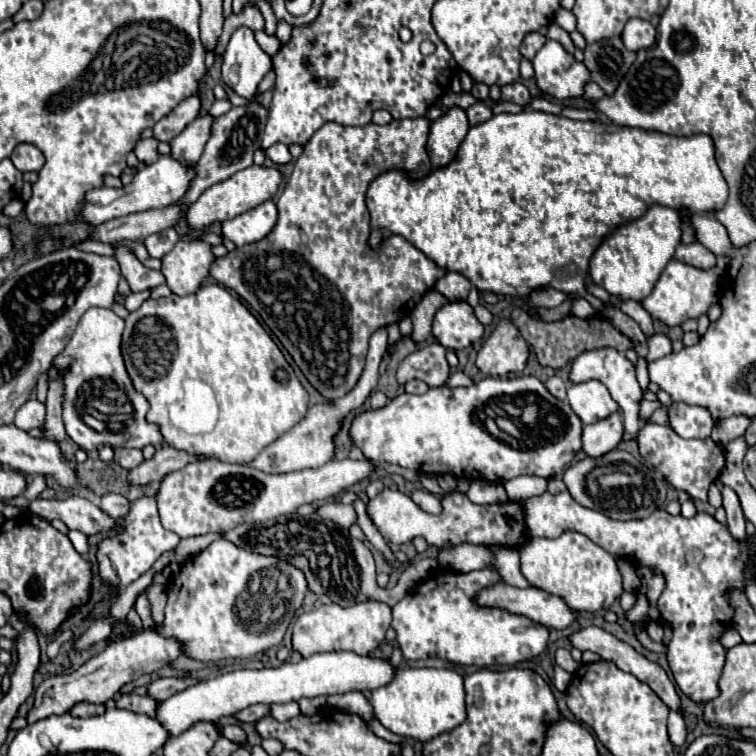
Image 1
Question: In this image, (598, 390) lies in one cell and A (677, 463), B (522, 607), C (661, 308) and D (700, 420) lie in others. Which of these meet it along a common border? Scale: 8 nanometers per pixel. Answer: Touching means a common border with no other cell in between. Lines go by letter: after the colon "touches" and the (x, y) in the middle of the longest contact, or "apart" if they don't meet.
A: apart
B: apart
C: apart
D: apart

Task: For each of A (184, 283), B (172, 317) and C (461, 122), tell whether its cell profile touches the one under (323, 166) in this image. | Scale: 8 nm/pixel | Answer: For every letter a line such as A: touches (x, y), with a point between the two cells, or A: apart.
A: touches (210, 265)
B: touches (227, 288)
C: touches (426, 146)

